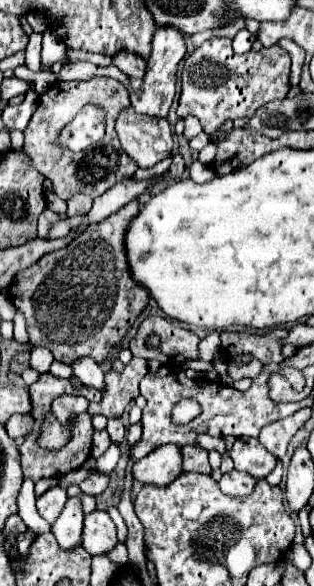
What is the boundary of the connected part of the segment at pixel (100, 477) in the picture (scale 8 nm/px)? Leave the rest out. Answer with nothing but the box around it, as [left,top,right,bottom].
[79,468,109,496]

